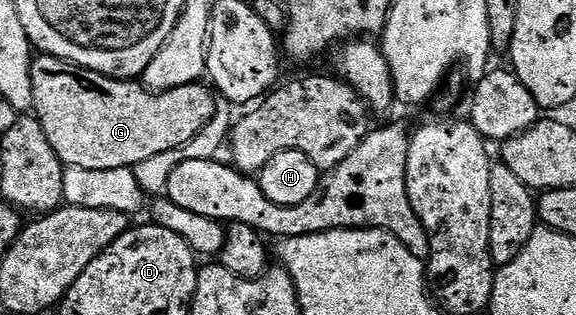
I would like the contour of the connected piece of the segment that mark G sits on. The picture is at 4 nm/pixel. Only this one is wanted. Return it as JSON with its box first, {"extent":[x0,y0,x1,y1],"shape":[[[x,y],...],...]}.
{"extent":[32,55,218,171],"shape":[[[40,55],[32,62],[34,116],[42,123],[50,147],[65,167],[73,170],[110,171],[111,168],[139,167],[143,161],[163,158],[170,151],[190,143],[214,119],[218,97],[204,83],[183,85],[165,93],[152,93],[136,79],[107,77],[93,69],[64,61],[60,57]]]}

